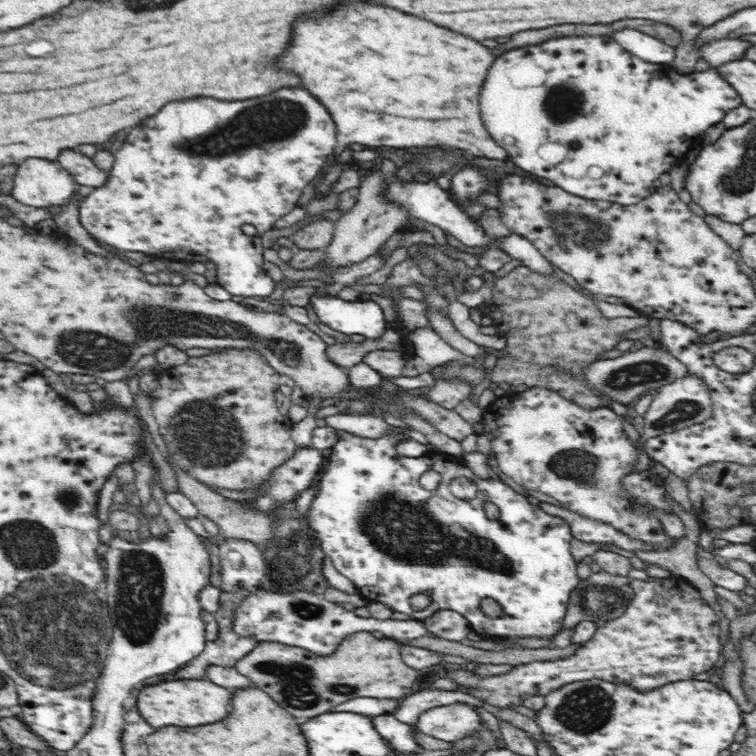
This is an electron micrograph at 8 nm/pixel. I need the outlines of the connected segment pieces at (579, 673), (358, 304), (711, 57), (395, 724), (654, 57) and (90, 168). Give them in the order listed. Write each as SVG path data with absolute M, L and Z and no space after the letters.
M676 575L667 578L650 577L646 580L630 578L630 587L632 595L622 616L600 624L596 634L569 658L518 665L502 676L479 676L473 671L455 669L449 672L449 677L459 684L456 691L470 693L486 701L488 705L504 709L523 705L522 699L525 696L545 696L548 692L571 682L602 679L614 684L624 683L640 688L640 692L646 692L642 688L658 688L662 684L692 679L695 674L710 671L720 658L720 626L718 616L702 598L700 591L687 579Z
M315 293L309 303L320 322L350 336L361 334L366 339L377 339L386 328L382 308L367 297L346 301L339 297L320 297Z
M724 38L724 40L714 40L714 42L704 44L704 48L700 48L699 56L704 58L715 70L722 64L744 59L746 50L752 45L752 43L741 39L731 40L730 38Z
M392 713L372 716L372 723L378 734L390 744L394 753L416 755L424 750L415 739L415 734L420 730L415 725L404 724Z
M620 30L612 38L630 54L652 64L671 63L675 57L675 48L644 34L638 30Z
M66 150L62 152L62 156L58 156L58 162L73 176L78 186L84 187L84 190L102 188L108 181L109 173L100 170L91 158L80 152Z

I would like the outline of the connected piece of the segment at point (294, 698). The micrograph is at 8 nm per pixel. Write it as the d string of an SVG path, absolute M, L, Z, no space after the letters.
M368 631L348 635L328 656L315 655L300 647L260 642L248 656L238 660L236 668L292 716L308 719L360 696L400 701L412 694L412 684L419 676L416 669L404 663L400 644L388 637L376 638Z

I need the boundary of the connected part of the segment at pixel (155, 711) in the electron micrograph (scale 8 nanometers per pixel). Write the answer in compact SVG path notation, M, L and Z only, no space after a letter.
M166 680L158 686L140 686L139 690L135 691L135 695L139 713L155 729L168 724L200 726L200 724L212 724L216 720L222 720L230 712L230 698L232 698L230 690L220 688L208 680L170 680L170 682Z

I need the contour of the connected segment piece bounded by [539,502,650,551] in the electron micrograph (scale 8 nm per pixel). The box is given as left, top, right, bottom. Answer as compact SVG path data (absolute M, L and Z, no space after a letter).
M541 502L542 510L552 516L558 516L568 522L572 538L582 542L596 542L596 544L614 544L624 550L650 550L650 543L632 539L628 535L614 529L610 524L604 524L598 520L573 513L566 507L560 508L548 502Z

